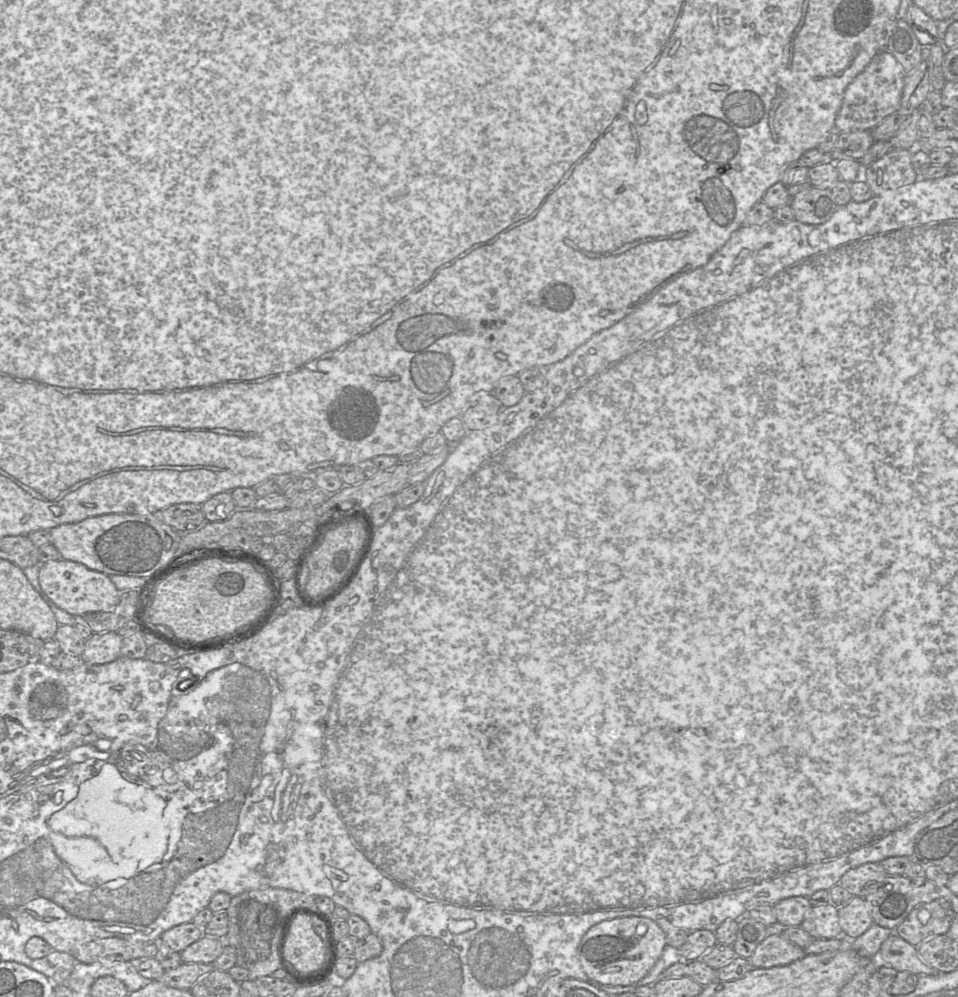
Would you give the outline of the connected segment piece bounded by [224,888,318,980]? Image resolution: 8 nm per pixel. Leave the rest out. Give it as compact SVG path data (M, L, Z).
M283 888L256 889L232 896L226 910L229 927L224 941L235 949L236 965L249 971L249 980L271 976L280 969L279 934L284 923L300 908L318 909L315 896Z

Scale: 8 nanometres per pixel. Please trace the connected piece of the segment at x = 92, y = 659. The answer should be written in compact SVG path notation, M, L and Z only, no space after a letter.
M97 632L85 641L82 663L106 664L121 657L122 639L118 632Z

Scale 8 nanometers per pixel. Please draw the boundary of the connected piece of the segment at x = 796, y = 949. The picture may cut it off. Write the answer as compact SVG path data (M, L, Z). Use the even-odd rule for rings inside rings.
M769 934L749 959L754 968L785 966L806 956L804 949L779 934Z

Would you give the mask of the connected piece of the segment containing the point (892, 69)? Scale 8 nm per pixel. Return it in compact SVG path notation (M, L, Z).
M880 51L846 87L834 119L837 132L871 131L888 116L898 113L905 72L888 51Z

